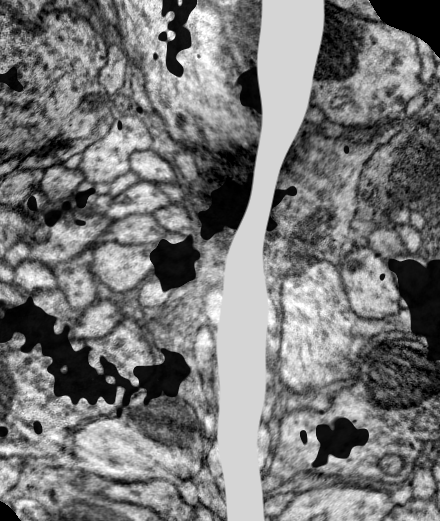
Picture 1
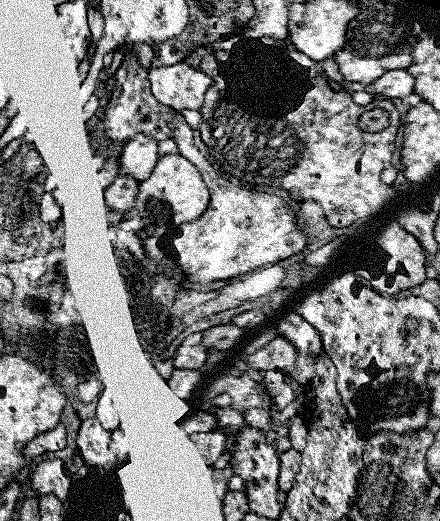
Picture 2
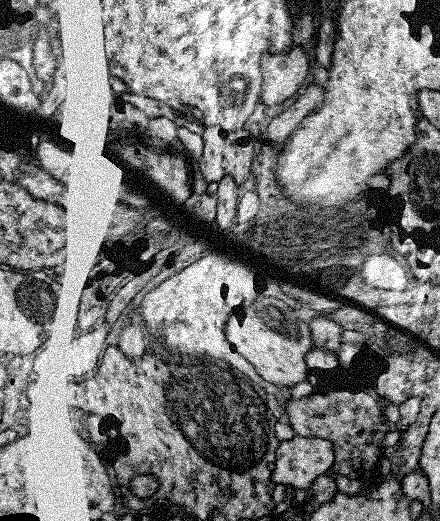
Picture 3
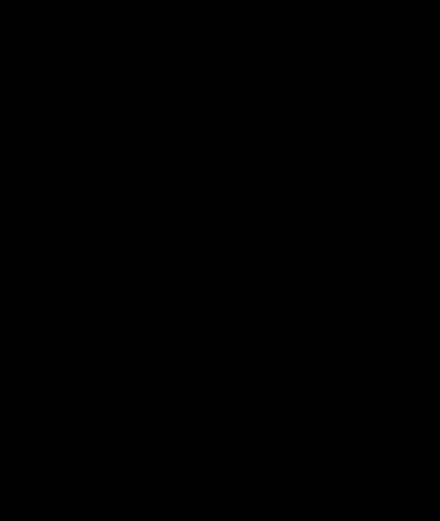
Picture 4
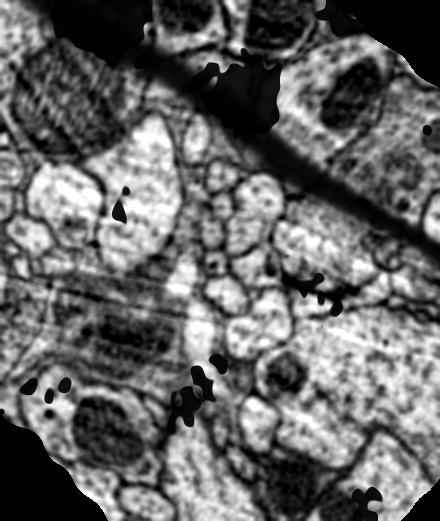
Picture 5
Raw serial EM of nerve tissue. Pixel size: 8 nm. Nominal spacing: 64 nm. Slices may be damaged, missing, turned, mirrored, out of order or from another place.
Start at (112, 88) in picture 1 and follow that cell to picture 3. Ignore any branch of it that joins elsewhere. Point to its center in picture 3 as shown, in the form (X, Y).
(283, 76)

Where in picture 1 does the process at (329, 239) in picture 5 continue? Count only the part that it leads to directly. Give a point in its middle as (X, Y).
(74, 231)

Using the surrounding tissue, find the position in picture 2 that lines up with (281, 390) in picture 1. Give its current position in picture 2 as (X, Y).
(328, 236)

